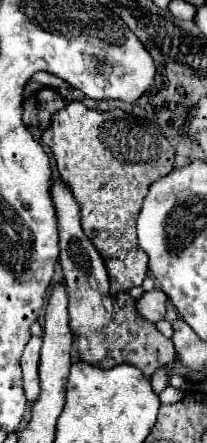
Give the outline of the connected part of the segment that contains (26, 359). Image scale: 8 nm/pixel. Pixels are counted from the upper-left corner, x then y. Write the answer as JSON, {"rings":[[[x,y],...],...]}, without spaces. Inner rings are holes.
{"rings":[[[31,338],[29,344],[23,350],[21,356],[21,368],[23,368],[23,380],[25,380],[25,396],[27,402],[35,402],[37,394],[39,394],[39,386],[37,386],[37,370],[39,370],[39,352],[41,352],[41,338]]]}

